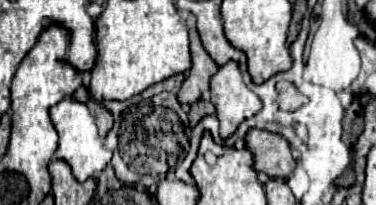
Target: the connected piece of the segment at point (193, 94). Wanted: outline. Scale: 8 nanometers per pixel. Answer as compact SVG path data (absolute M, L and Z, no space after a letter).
M188 16L186 20L188 32L190 32L190 54L192 54L192 68L178 92L180 104L192 104L208 94L210 78L218 70L216 62L210 58L210 54L204 50L200 36L196 32L196 18Z

